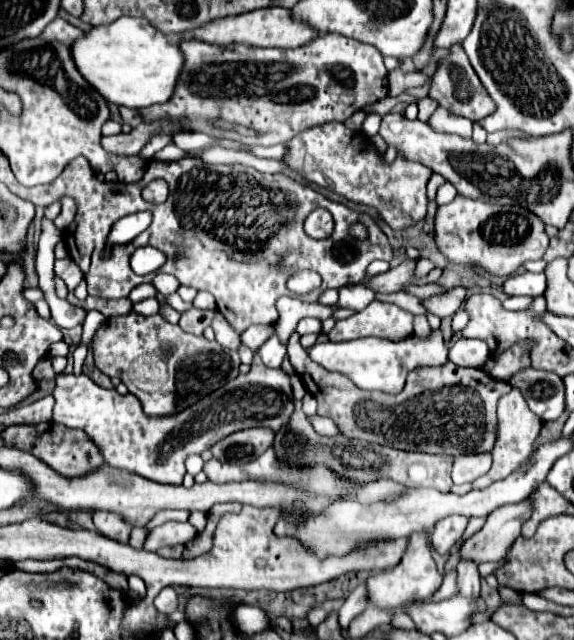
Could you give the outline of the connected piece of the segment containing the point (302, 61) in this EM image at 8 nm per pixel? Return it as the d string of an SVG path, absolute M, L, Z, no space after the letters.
M338 33L320 35L312 43L298 47L298 49L262 49L262 47L246 47L232 43L228 47L210 45L200 39L182 39L180 49L186 55L186 65L180 75L178 87L168 103L152 105L142 109L144 121L154 119L188 119L190 131L202 131L208 135L220 137L220 129L212 125L214 119L224 119L230 123L238 123L244 127L254 129L256 137L240 137L236 131L228 131L228 139L240 139L244 143L258 143L258 145L274 145L286 143L296 133L322 125L328 121L346 121L352 113L362 111L366 105L372 105L388 95L388 69L384 67L384 57L376 47L366 43L348 39Z

